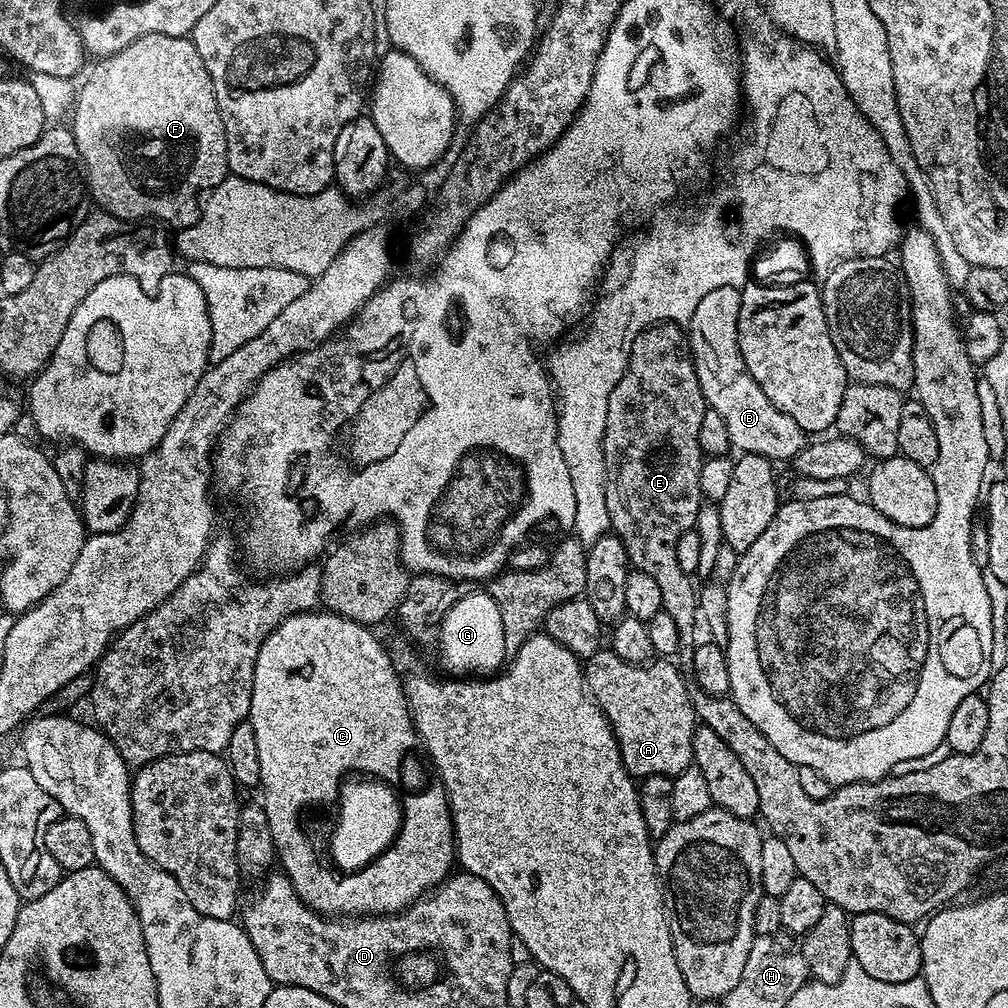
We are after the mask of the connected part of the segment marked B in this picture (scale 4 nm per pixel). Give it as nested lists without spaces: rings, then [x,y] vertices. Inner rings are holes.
[[[718,286],[718,290],[710,290],[710,294],[698,302],[692,319],[686,324],[688,351],[692,354],[704,400],[711,411],[722,414],[722,422],[726,422],[726,431],[730,433],[732,448],[740,454],[764,456],[773,462],[788,462],[810,440],[798,422],[790,418],[790,414],[782,414],[782,410],[778,410],[774,402],[762,394],[762,386],[758,386],[750,370],[746,370],[746,362],[738,346],[740,294],[739,288]]]

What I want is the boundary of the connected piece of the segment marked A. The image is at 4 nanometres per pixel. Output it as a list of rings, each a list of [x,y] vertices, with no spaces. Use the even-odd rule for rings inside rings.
[[[604,646],[601,647],[599,652],[587,657],[586,663],[583,665],[583,670],[584,682],[588,686],[588,694],[596,701],[596,705],[604,711],[604,717],[607,718],[608,724],[611,726],[612,732],[616,736],[616,741],[620,747],[620,753],[622,754],[624,769],[628,772],[629,776],[633,778],[643,778],[645,776],[653,776],[654,774],[662,774],[663,776],[674,777],[682,770],[693,767],[694,761],[692,758],[692,751],[694,750],[694,734],[698,727],[698,717],[692,705],[690,684],[684,681],[683,674],[672,665],[672,662],[664,658],[656,658],[646,664],[631,664],[622,658],[618,658],[618,654],[614,654],[611,647]]]

